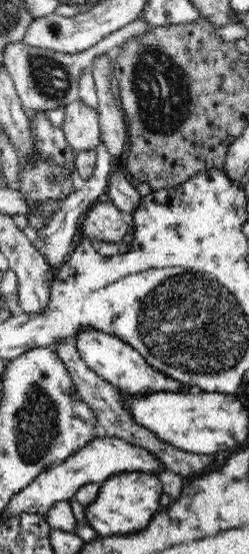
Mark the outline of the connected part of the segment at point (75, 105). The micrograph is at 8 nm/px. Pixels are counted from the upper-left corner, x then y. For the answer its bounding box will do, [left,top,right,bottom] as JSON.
[61,98,101,153]

